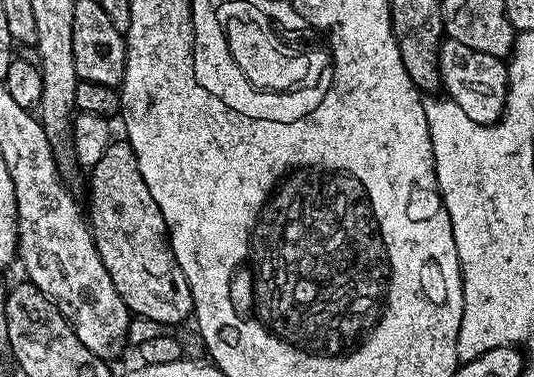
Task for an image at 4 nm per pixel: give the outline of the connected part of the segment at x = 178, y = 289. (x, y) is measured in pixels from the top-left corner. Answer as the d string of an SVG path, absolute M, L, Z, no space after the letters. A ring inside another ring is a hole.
M129 141L121 142L110 142L108 149L104 149L104 157L88 171L88 226L94 234L96 253L100 253L100 261L104 261L104 269L108 269L108 277L112 277L112 285L116 285L116 293L120 293L120 301L124 301L131 316L163 325L182 323L194 314L188 277L184 277L170 248L160 205L152 201L152 193L144 185L136 153Z

